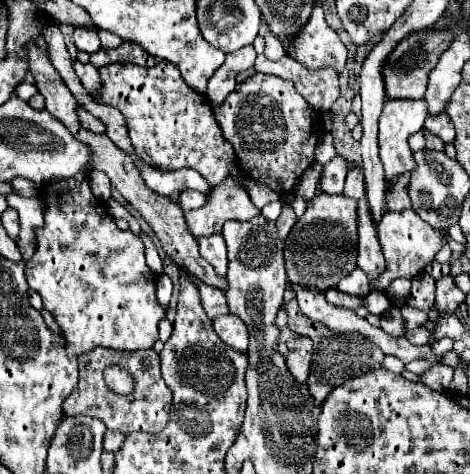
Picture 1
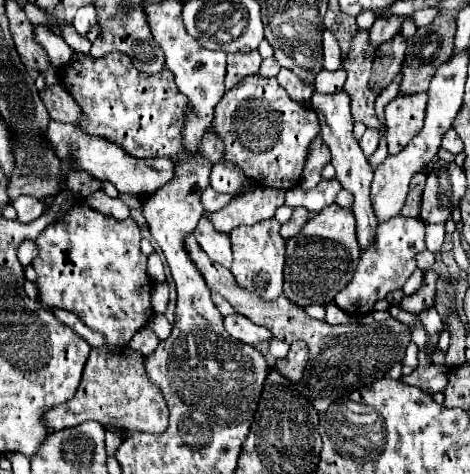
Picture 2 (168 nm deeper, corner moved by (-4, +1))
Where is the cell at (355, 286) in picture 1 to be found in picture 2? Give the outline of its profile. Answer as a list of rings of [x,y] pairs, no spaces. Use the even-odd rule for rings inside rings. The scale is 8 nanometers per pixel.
[[[395,216],[377,226],[375,242],[361,252],[361,260],[353,280],[335,296],[335,304],[355,316],[365,316],[371,312],[371,306],[385,298],[391,290],[403,288],[409,276],[417,270],[417,254],[423,252],[425,246],[425,224],[419,218]]]

